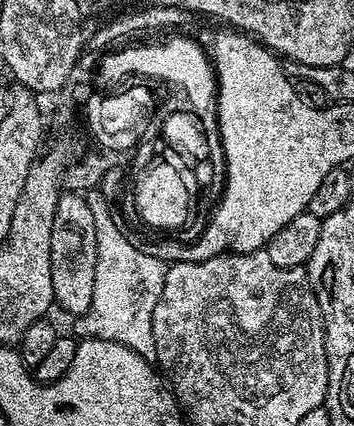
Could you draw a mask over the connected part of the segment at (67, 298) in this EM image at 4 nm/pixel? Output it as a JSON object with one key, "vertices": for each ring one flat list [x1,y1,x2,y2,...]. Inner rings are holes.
{"vertices":[[62,191,59,206,55,208,55,226,51,230,51,278,56,307,70,312,73,318,84,316,91,306,96,257,95,217,91,214,91,206,87,206,82,193]]}

